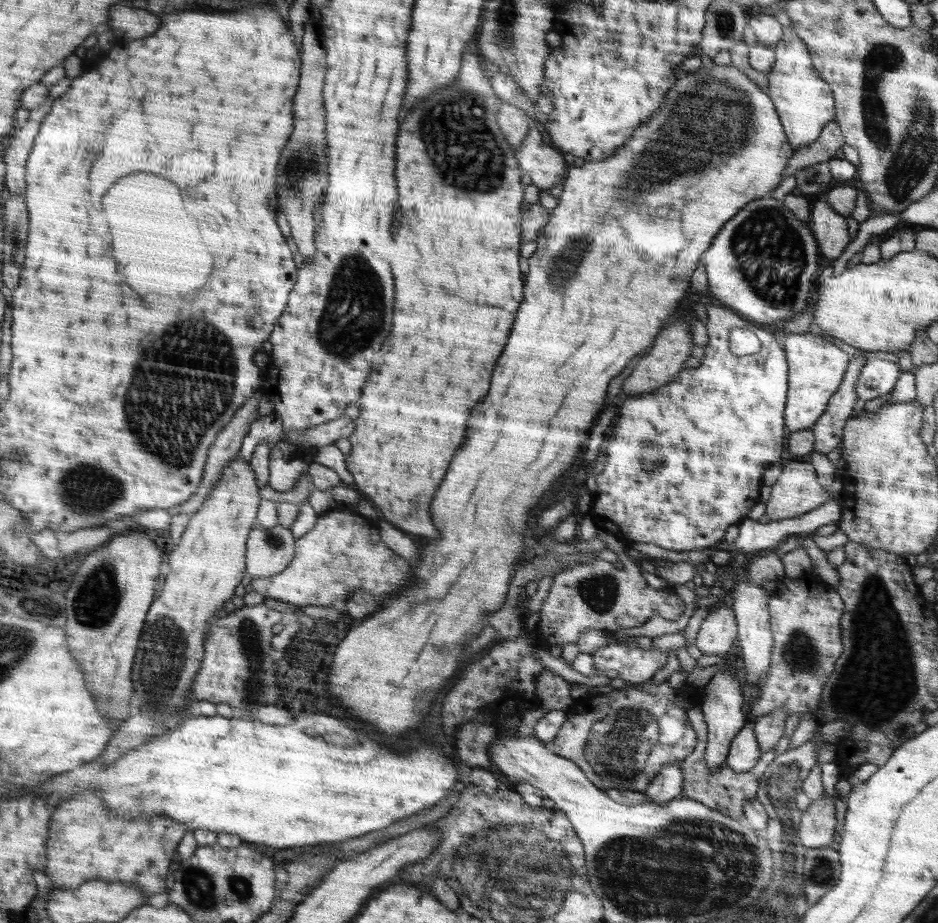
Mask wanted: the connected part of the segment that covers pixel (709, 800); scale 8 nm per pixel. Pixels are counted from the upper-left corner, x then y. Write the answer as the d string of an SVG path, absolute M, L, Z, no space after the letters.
M697 699L687 711L687 720L691 727L696 731L697 743L694 750L681 762L682 769L682 790L681 796L692 798L709 806L712 810L717 810L722 814L728 815L730 818L743 820L743 806L748 800L756 799L757 790L761 776L764 774L766 767L772 762L776 756L773 750L762 753L755 762L755 765L747 771L736 772L732 770L726 763L720 765L717 771L709 769L707 760L705 759L705 750L707 745L707 724L702 712L702 700Z

